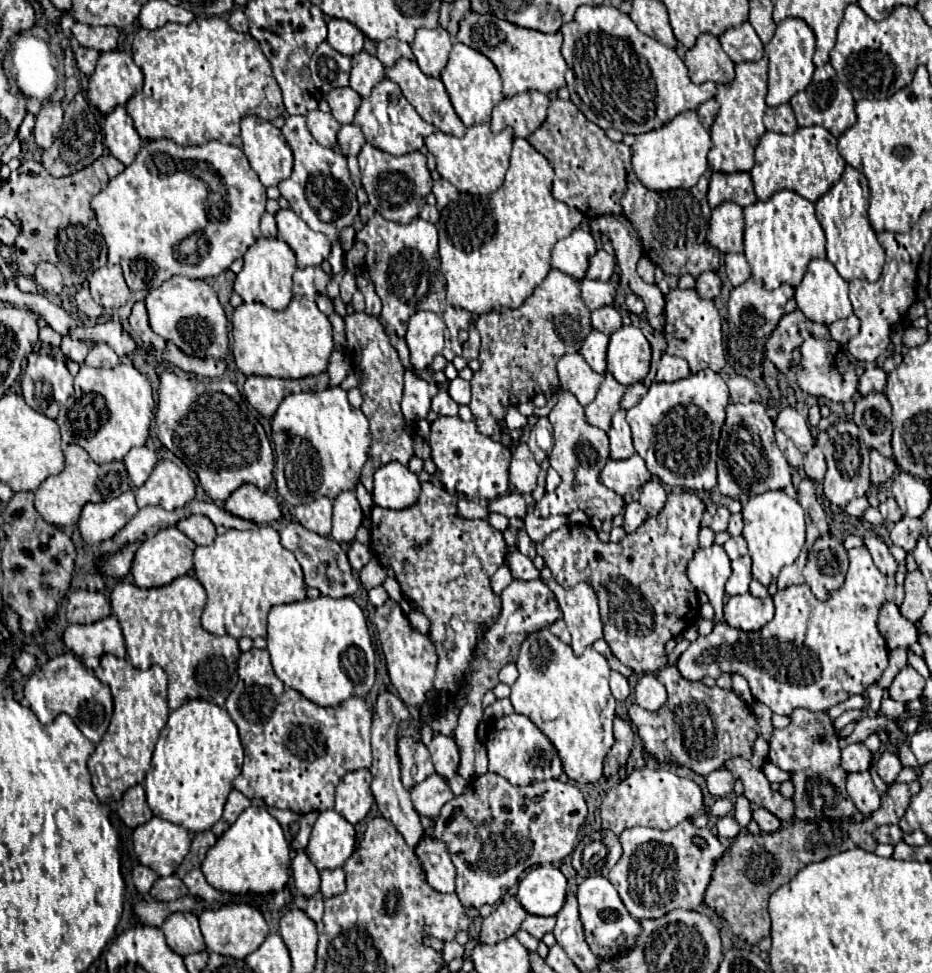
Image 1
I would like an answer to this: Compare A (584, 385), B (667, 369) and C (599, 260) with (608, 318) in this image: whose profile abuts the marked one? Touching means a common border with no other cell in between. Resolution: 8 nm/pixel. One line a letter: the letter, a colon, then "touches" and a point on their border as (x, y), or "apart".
A: apart
B: apart
C: apart

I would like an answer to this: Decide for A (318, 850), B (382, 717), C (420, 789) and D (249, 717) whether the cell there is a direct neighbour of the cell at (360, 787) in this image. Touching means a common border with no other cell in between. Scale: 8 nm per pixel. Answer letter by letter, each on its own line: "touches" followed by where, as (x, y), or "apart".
A: touches (344, 818)
B: touches (370, 785)
C: apart
D: touches (339, 780)

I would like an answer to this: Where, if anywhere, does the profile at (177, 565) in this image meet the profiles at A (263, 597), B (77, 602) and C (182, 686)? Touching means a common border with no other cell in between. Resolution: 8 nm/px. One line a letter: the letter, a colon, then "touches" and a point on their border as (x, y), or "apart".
A: touches (192, 559)
B: apart
C: touches (161, 585)

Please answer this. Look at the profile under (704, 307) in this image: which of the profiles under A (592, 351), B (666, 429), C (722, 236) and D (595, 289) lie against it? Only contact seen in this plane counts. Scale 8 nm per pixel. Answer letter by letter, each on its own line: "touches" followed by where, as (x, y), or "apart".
A: apart
B: touches (704, 369)
C: apart
D: apart

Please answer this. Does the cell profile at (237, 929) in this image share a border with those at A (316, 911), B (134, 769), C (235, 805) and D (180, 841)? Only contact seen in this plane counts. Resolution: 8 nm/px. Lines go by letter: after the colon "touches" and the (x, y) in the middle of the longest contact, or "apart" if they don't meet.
A: apart
B: apart
C: apart
D: apart

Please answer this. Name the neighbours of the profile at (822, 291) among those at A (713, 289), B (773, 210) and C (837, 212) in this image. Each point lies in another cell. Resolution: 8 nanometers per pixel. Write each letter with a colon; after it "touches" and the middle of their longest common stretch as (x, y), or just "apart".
A: apart
B: touches (805, 269)
C: touches (837, 270)

